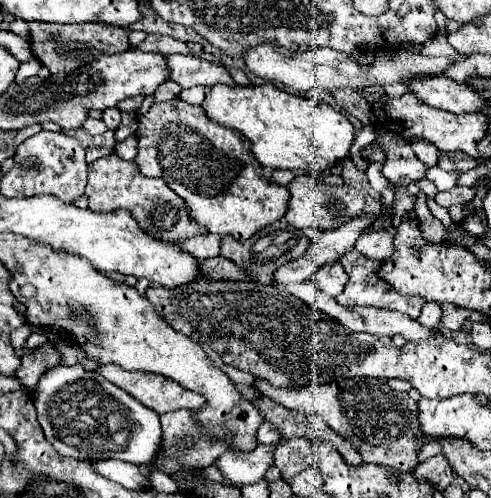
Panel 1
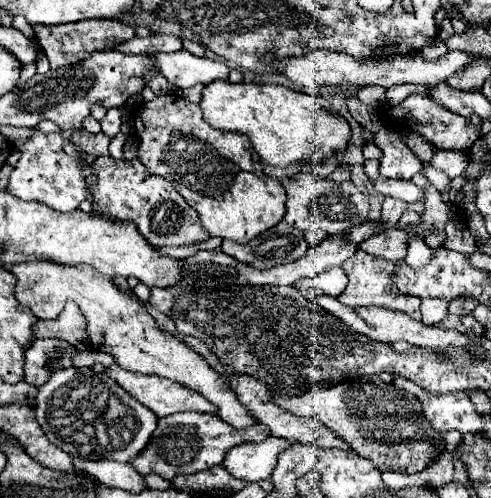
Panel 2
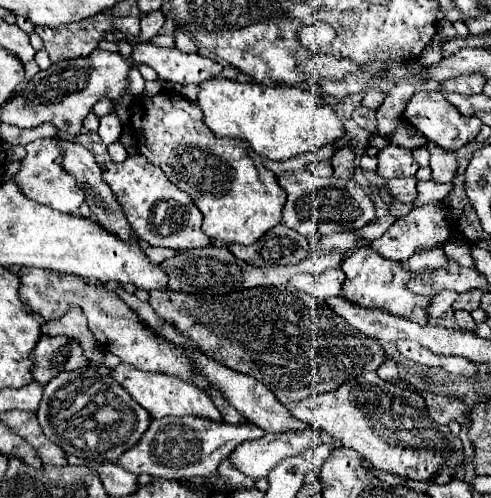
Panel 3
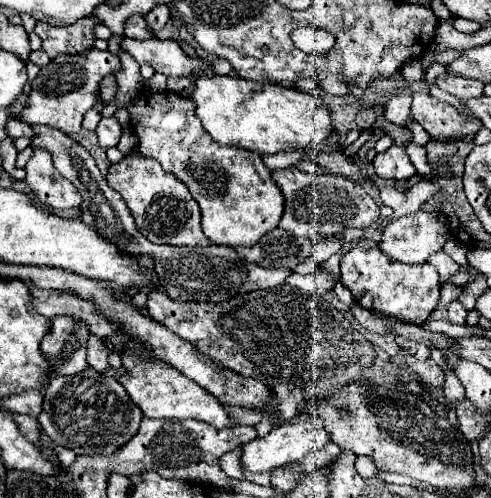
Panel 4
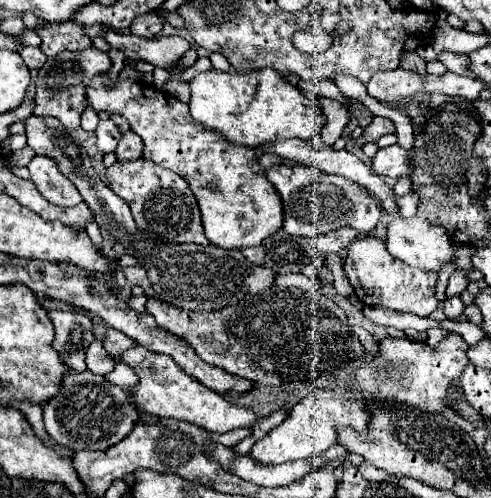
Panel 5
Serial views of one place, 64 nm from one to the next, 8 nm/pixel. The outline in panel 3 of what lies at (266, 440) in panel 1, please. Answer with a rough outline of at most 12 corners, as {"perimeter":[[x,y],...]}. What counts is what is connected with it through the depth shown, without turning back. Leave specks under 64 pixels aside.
{"perimeter":[[152,420],[112,460],[132,474],[214,478],[256,424]]}

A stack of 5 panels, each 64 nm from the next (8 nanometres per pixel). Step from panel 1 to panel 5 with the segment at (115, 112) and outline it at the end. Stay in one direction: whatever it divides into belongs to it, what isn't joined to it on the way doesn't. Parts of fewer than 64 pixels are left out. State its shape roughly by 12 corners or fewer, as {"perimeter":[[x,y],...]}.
{"perimeter":[[112,120],[96,128],[98,148],[104,154],[116,150],[120,132]]}

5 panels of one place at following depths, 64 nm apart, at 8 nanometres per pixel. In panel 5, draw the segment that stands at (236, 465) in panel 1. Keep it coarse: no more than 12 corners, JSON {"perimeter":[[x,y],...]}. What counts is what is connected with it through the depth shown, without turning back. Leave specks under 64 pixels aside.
{"perimeter":[[384,338],[350,380],[310,392],[252,446],[262,464],[368,432],[376,402],[444,414],[470,346]]}

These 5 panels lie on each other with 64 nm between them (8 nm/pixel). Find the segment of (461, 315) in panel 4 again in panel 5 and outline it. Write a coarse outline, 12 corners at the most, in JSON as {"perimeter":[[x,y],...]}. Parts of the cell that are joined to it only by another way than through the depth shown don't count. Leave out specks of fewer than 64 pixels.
{"perimeter":[[460,296],[444,300],[444,314],[450,320],[464,310]]}

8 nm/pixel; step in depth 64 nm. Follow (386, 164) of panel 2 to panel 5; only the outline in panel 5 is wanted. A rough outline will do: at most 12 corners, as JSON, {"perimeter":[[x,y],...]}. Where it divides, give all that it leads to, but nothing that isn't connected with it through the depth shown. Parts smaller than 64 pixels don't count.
{"perimeter":[[398,144],[380,148],[372,168],[380,176],[408,172],[408,152]]}

